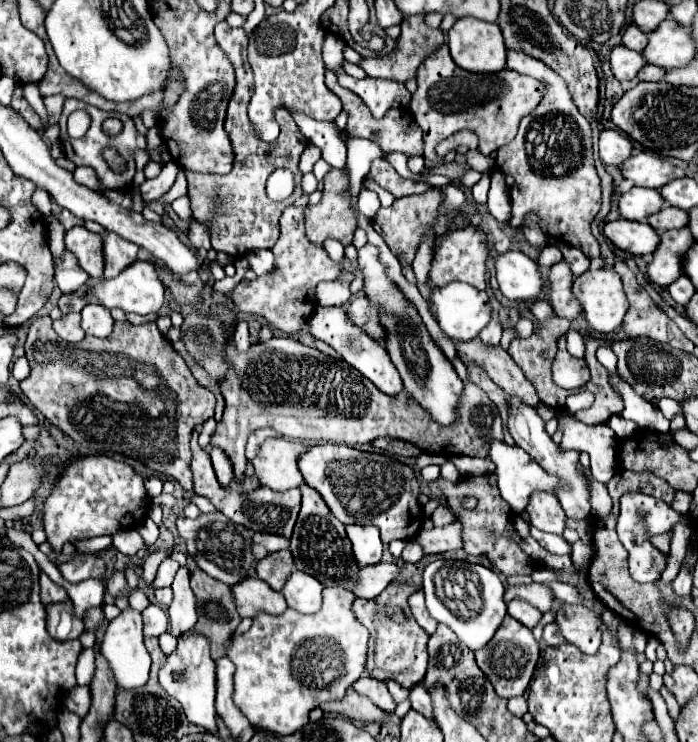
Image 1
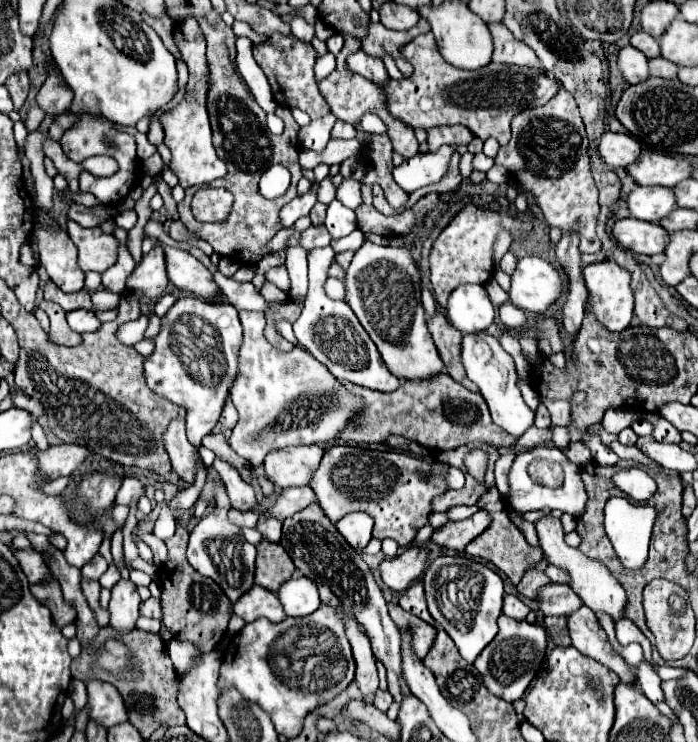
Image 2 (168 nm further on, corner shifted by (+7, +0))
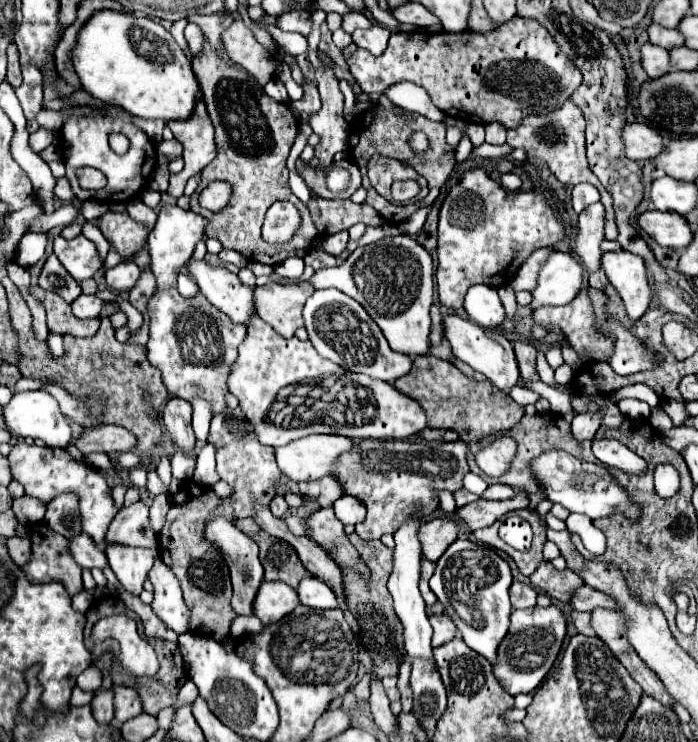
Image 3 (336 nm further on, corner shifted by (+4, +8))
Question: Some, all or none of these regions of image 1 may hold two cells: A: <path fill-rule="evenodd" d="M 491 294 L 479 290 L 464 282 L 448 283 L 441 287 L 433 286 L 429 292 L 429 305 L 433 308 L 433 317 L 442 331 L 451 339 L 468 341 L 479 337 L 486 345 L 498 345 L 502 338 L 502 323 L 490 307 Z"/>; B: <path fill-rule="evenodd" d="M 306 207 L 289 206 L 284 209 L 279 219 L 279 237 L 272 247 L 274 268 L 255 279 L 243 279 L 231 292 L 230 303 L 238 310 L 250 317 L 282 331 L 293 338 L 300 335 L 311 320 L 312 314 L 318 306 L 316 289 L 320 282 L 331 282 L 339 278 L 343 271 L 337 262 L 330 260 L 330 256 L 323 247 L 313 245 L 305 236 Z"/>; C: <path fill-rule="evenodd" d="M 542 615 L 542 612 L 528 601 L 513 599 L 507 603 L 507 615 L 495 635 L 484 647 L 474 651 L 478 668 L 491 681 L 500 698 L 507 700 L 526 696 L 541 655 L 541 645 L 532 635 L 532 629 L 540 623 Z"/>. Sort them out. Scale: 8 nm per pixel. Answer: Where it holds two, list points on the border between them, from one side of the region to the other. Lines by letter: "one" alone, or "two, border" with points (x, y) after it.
A: two, border (494, 315), (485, 325), (477, 335)
B: one
C: two, border (507, 614), (519, 621), (531, 630)

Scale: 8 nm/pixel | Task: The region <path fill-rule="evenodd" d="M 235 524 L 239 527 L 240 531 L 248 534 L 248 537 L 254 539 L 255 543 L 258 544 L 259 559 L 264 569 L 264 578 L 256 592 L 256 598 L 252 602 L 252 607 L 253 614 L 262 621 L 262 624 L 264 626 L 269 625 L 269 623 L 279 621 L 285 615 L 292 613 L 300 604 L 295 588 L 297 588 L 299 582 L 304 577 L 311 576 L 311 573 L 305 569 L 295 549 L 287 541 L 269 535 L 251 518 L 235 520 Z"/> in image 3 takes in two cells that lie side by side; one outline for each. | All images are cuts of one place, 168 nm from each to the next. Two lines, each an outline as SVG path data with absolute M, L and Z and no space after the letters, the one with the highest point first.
M251 518L235 520L235 524L258 544L259 559L264 569L263 580L281 582L297 588L304 577L311 576L287 541L269 535Z
M262 580L260 588L256 592L255 601L252 602L252 607L253 614L265 626L292 613L299 604L300 600L295 588L281 582Z

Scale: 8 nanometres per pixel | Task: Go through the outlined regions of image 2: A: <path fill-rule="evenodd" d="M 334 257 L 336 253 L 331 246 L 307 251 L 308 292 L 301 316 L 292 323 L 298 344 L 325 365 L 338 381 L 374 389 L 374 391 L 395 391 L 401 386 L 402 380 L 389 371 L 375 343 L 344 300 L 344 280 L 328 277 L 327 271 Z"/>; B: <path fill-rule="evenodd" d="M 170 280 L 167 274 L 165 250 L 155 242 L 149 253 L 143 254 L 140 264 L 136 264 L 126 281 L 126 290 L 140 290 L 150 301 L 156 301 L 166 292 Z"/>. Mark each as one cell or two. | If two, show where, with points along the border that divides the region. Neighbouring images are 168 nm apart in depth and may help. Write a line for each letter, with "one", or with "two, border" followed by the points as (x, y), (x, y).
A: two, border (328, 277), (323, 286), (326, 294), (334, 299), (343, 300)
B: one

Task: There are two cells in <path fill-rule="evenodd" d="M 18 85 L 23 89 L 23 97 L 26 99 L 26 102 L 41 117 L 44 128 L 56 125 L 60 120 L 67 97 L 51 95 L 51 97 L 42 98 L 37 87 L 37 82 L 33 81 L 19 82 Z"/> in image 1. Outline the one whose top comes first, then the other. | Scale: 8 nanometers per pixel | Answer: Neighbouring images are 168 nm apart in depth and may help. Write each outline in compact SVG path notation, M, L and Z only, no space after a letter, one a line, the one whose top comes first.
M23 81L18 83L23 89L23 97L26 102L32 106L32 109L41 117L41 121L44 124L44 128L47 128L47 113L45 111L45 105L43 98L41 97L37 82Z
M51 95L51 97L43 98L45 111L47 113L47 126L58 123L66 98L67 97L61 95Z

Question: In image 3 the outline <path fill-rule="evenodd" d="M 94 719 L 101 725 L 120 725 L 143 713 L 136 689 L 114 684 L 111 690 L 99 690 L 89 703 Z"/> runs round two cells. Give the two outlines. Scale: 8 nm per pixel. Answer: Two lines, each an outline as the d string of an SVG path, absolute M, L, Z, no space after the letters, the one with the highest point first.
M114 684L111 690L113 692L114 723L116 725L125 723L125 721L143 713L142 701L136 689Z
M99 690L89 703L94 719L101 725L114 723L115 711L112 690Z

